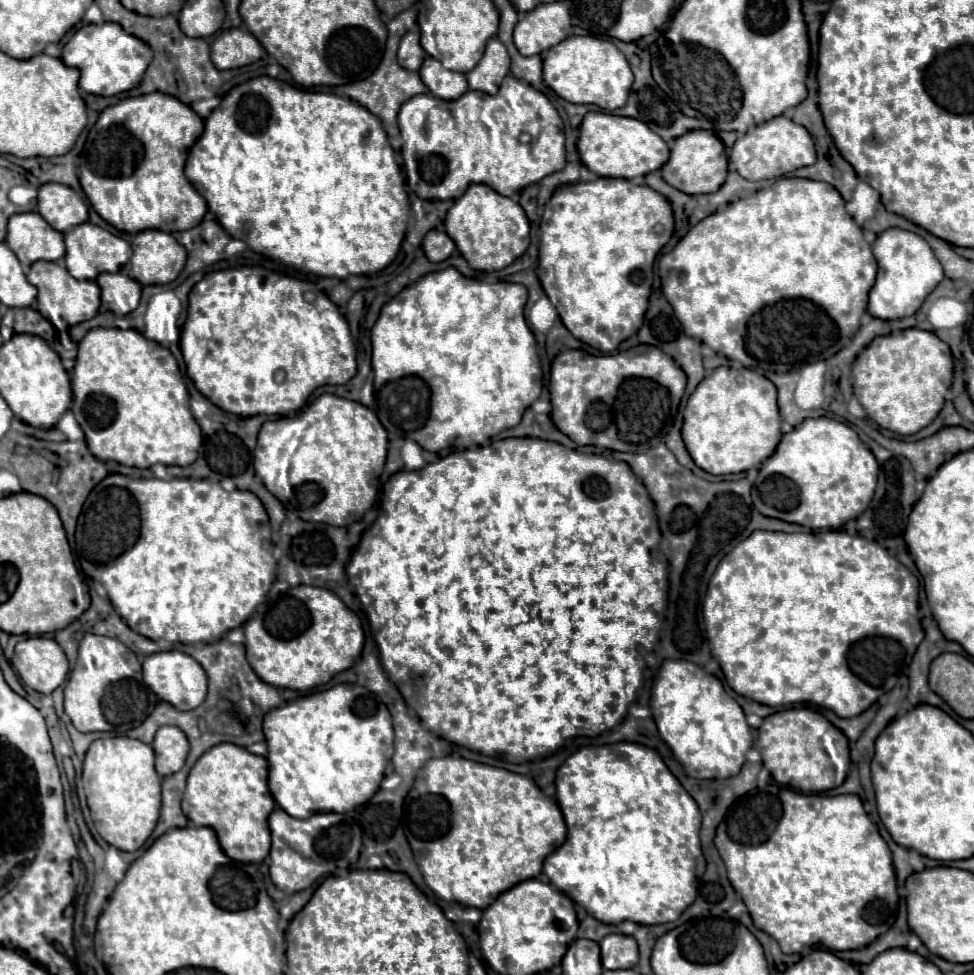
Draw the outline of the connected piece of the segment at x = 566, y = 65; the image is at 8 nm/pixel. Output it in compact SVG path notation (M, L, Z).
M594 35L571 36L543 55L543 81L569 103L597 105L605 111L613 111L627 103L633 73L625 55L611 39Z

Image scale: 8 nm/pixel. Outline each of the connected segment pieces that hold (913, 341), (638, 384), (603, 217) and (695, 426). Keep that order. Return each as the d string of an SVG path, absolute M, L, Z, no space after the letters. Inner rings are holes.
M923 329L875 337L853 363L853 391L869 419L899 435L913 435L937 417L951 381L953 357L949 345Z
M643 345L643 353L613 355L589 355L581 349L569 349L559 353L551 365L551 419L577 445L643 453L651 441L673 427L683 391L683 369L655 345Z
M597 178L589 183L565 185L553 193L541 217L537 277L573 337L603 353L611 353L623 339L637 333L648 309L655 257L671 235L671 205L647 185L633 185L623 178Z
M717 367L689 397L683 423L683 441L693 461L711 475L729 475L763 463L781 441L781 415L775 385L755 371Z

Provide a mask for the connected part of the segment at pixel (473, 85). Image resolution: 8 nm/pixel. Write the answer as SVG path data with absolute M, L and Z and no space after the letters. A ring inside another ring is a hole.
M493 37L487 43L487 51L485 51L483 59L479 61L479 65L467 73L469 89L495 95L507 73L509 73L507 49L497 37Z

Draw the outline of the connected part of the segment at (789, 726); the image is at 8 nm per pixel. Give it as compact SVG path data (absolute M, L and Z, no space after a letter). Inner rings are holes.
M807 706L790 707L763 719L755 749L763 757L765 769L773 775L779 785L789 785L799 793L819 793L840 786L846 779L850 767L849 740L844 733L831 724L819 711Z

